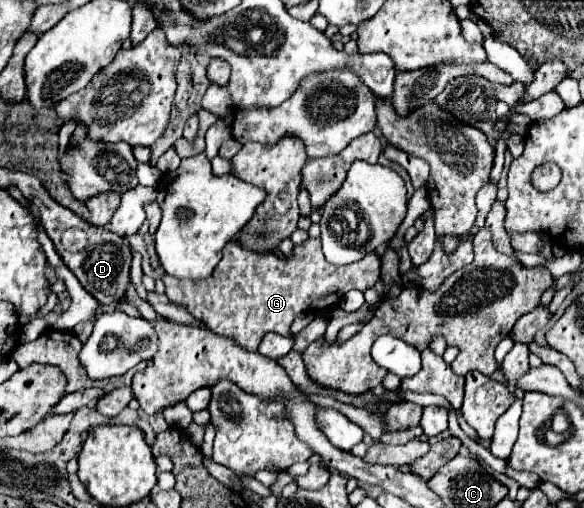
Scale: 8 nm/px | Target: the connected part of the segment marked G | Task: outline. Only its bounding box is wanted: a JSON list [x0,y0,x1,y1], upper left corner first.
[163,239,381,351]

